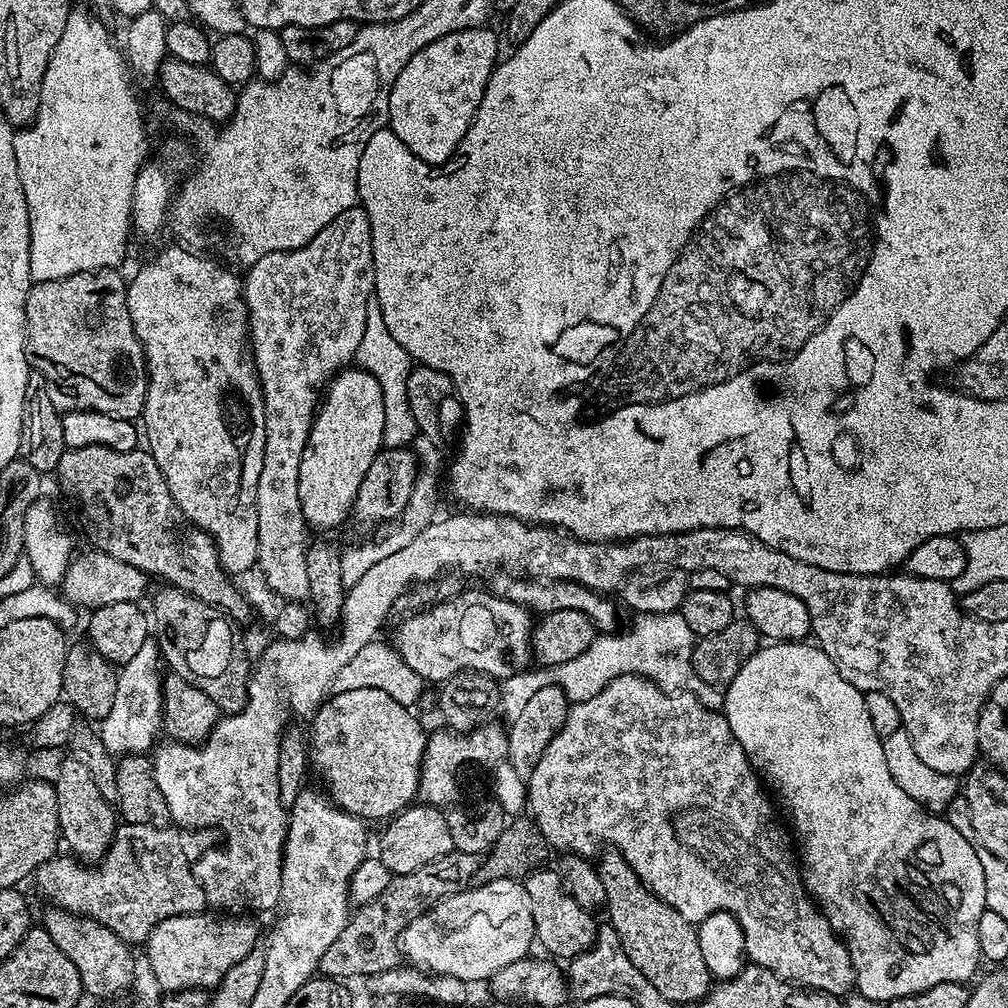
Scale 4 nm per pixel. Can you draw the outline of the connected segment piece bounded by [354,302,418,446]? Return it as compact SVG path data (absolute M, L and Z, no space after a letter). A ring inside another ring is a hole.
M375 302L369 303L366 310L366 334L362 334L362 342L358 346L354 360L365 372L378 378L378 386L382 390L384 403L384 444L411 445L412 435L417 435L418 429L414 414L410 410L410 402L406 398L406 378L410 371L410 357L407 350L394 338L394 334L386 330L382 310Z

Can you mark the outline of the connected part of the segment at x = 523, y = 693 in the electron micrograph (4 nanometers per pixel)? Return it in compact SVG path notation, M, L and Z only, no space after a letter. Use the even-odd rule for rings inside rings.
M668 614L663 618L645 615L637 620L640 621L632 628L633 637L604 634L593 640L592 645L586 650L582 650L578 658L570 658L570 662L548 667L540 666L537 667L537 672L513 671L512 675L503 681L504 704L509 708L509 713L519 712L520 708L526 706L526 702L530 702L530 698L538 694L538 690L545 688L547 684L554 684L557 688L563 689L572 702L594 698L594 694L603 690L615 676L632 674L632 664L624 664L624 652L668 652L668 644L678 644L678 655L681 658L691 653L694 637L690 626L686 626L686 618L678 614Z

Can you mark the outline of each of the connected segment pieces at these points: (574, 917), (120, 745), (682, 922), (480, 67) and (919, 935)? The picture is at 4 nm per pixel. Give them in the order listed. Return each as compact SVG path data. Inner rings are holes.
M537 870L528 873L523 881L526 894L530 894L532 903L532 913L534 914L534 926L536 927L536 940L538 944L546 948L547 953L555 957L571 958L580 952L585 952L596 943L598 935L598 923L589 909L574 899L571 894L564 889L562 876L559 871L544 872ZM554 952L554 953L552 953Z
M147 638L138 649L138 654L134 654L130 662L121 665L117 673L110 714L99 725L98 738L101 747L109 755L144 754L153 747L154 734L159 726L160 728L162 726L163 715L163 681L160 664L162 666L159 645L155 639Z
M608 850L612 852L601 851L600 864L598 860L598 871L602 878L602 886L606 890L606 898L604 904L608 908L608 916L610 926L620 936L620 945L624 948L625 954L630 958L630 962L634 962L634 966L638 970L642 970L642 974L646 974L646 978L650 978L650 982L654 982L654 986L658 986L658 992L670 998L678 1006L684 1006L687 1000L699 1002L708 995L710 991L710 973L706 962L702 958L702 950L700 949L700 937L697 929L688 923L686 918L682 918L682 914L678 914L678 910L674 910L664 900L660 900L653 894L651 888L640 879L637 872L628 865L628 859L622 855L619 850Z
M472 27L459 28L457 32L446 34L430 42L430 46L418 50L418 54L414 54L410 62L406 62L402 74L398 74L390 90L387 127L392 129L392 133L415 156L422 158L427 164L445 164L456 153L456 147L460 145L466 130L471 126L484 97L488 80L498 63L496 51L499 50L500 44L496 41L495 34L488 28Z
M776 642L771 646L761 647L744 663L742 670L738 670L738 674L728 685L726 695L728 697L724 700L722 711L728 717L730 730L753 768L767 783L768 780L772 783L771 791L780 795L780 800L792 819L792 828L796 831L797 842L800 843L798 860L802 865L804 886L808 889L808 895L822 909L832 928L848 945L854 984L859 995L883 1002L895 996L914 994L930 986L938 986L938 982L971 981L977 975L976 963L981 963L982 960L978 946L978 918L986 911L986 878L982 874L982 862L978 862L977 845L962 838L958 830L948 824L947 819L925 810L918 802L914 802L914 798L910 798L910 794L906 794L906 790L902 790L902 786L894 782L890 766L886 766L884 741L875 732L866 710L865 693L859 692L850 682L846 682L846 678L838 674L836 664L830 662L830 658L815 643Z

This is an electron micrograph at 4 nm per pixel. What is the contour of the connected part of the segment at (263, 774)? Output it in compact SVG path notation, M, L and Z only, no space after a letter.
M266 680L249 683L248 686L248 703L240 709L239 712L224 714L217 719L207 739L199 746L195 744L167 742L160 749L155 749L156 756L151 757L154 778L158 782L158 790L166 798L168 815L177 825L185 824L188 828L221 828L224 831L224 848L208 848L200 857L195 857L192 864L192 873L195 874L196 880L202 886L204 899L209 905L217 904L220 908L253 908L256 912L264 912L267 908L277 907L278 901L282 896L280 887L280 865L284 862L284 838L286 835L286 808L280 802L279 782L278 782L278 754L279 744L282 733L280 726L280 712L276 709L276 690Z

